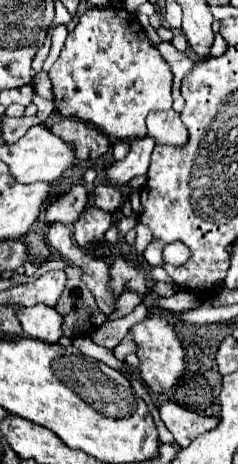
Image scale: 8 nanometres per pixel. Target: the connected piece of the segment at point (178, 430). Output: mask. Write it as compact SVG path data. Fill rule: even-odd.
M164 400L162 404L158 404L158 414L160 414L160 420L164 422L164 426L176 438L180 448L190 446L190 442L196 436L200 436L202 432L214 430L218 426L218 420L220 420L220 418L200 416L192 410L186 410L186 408L174 404L172 400Z

